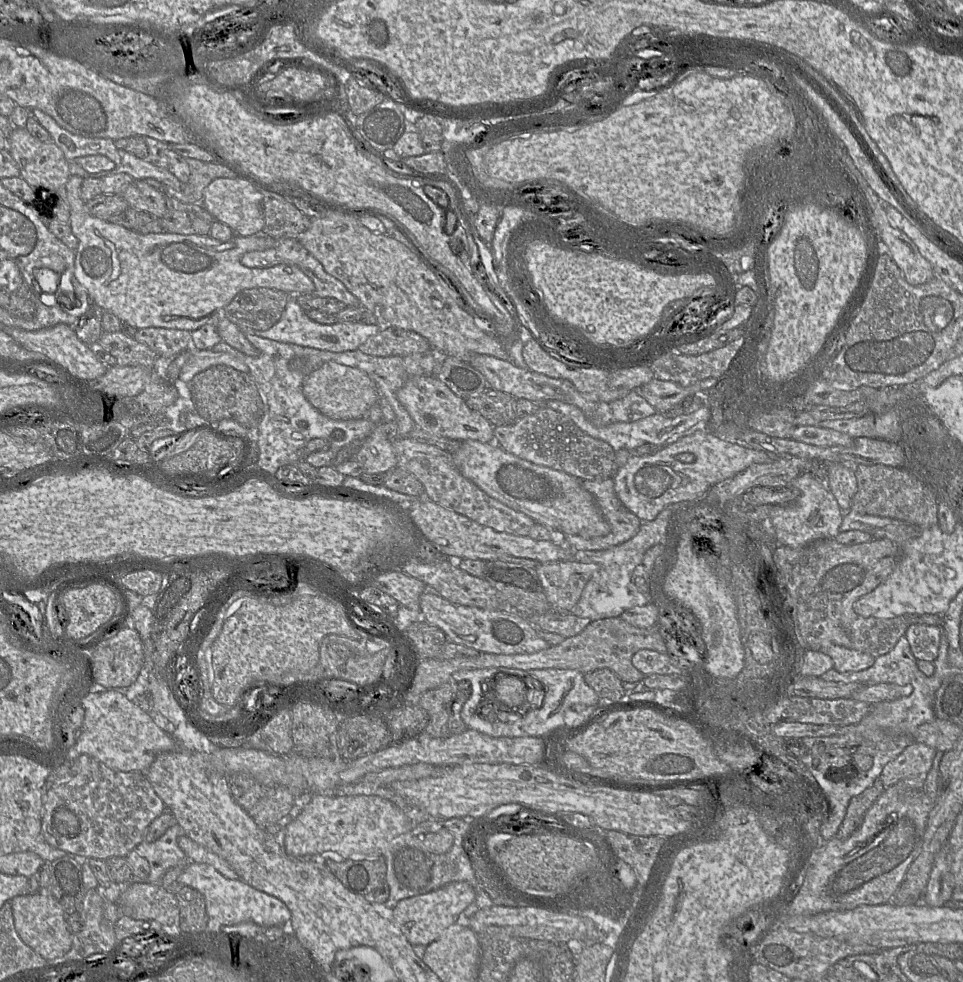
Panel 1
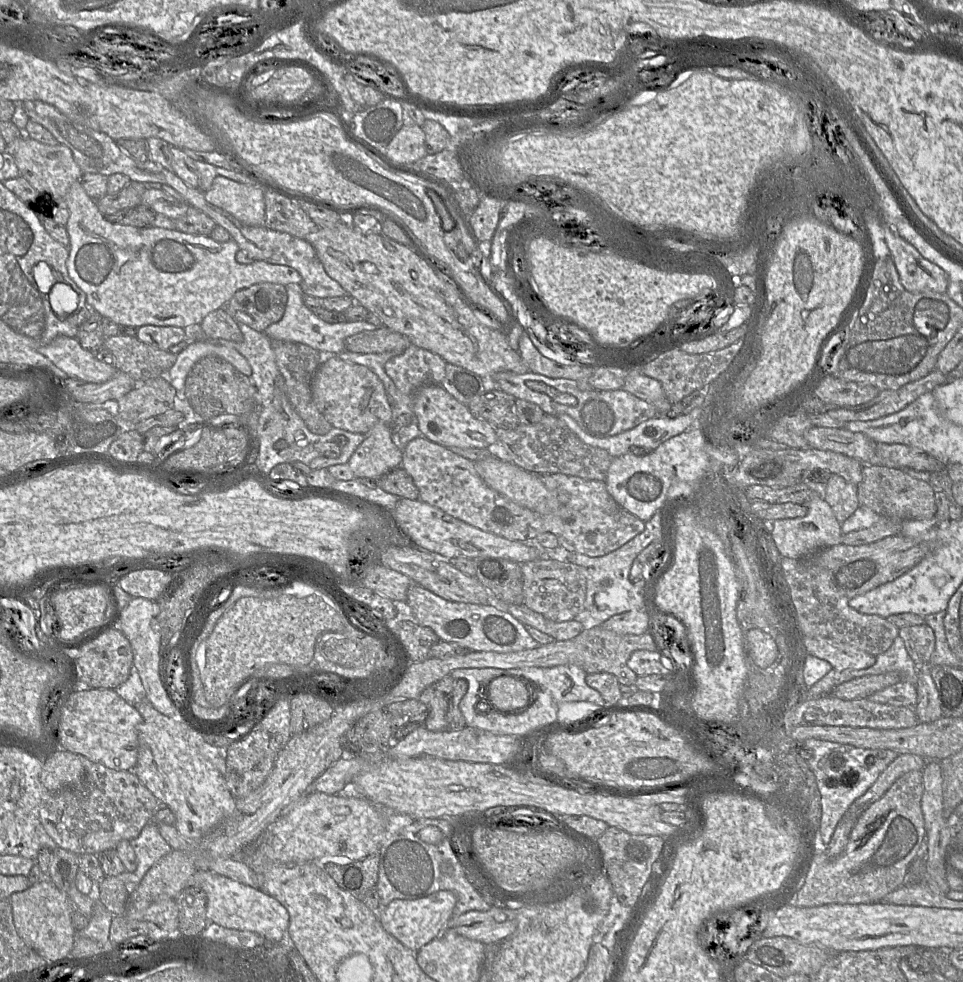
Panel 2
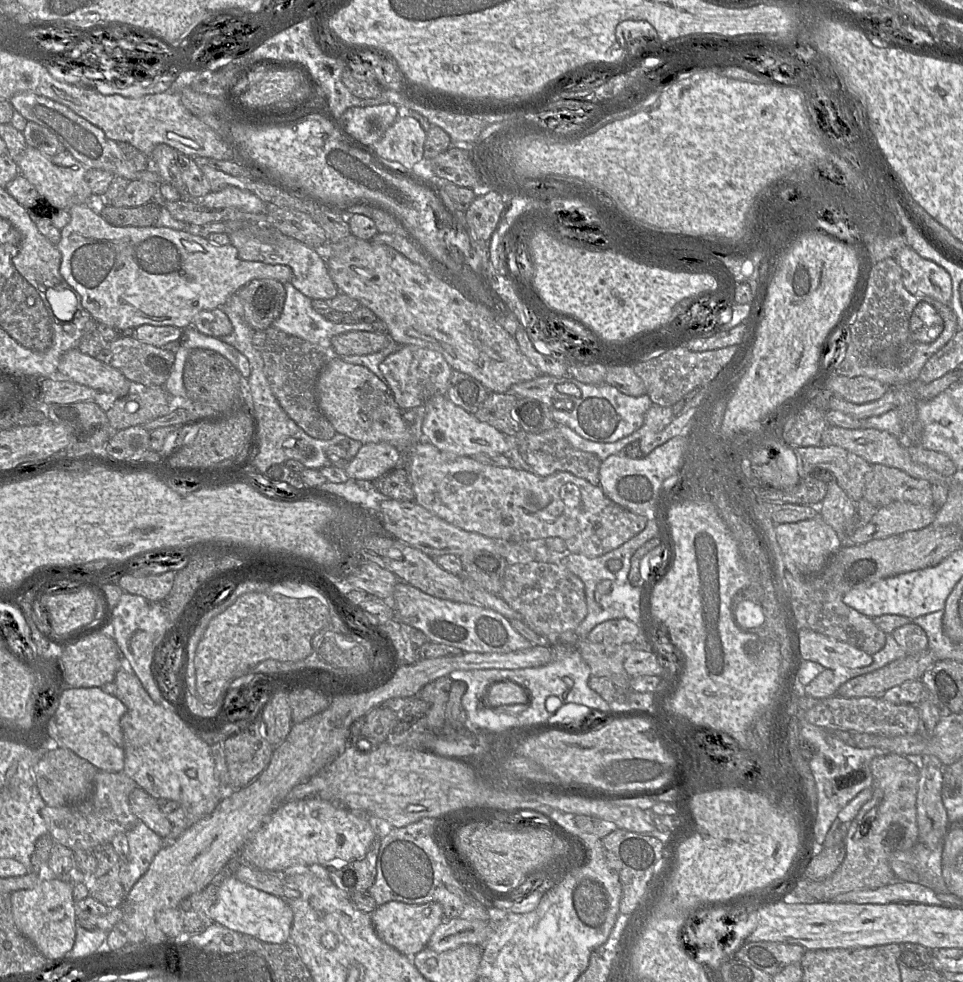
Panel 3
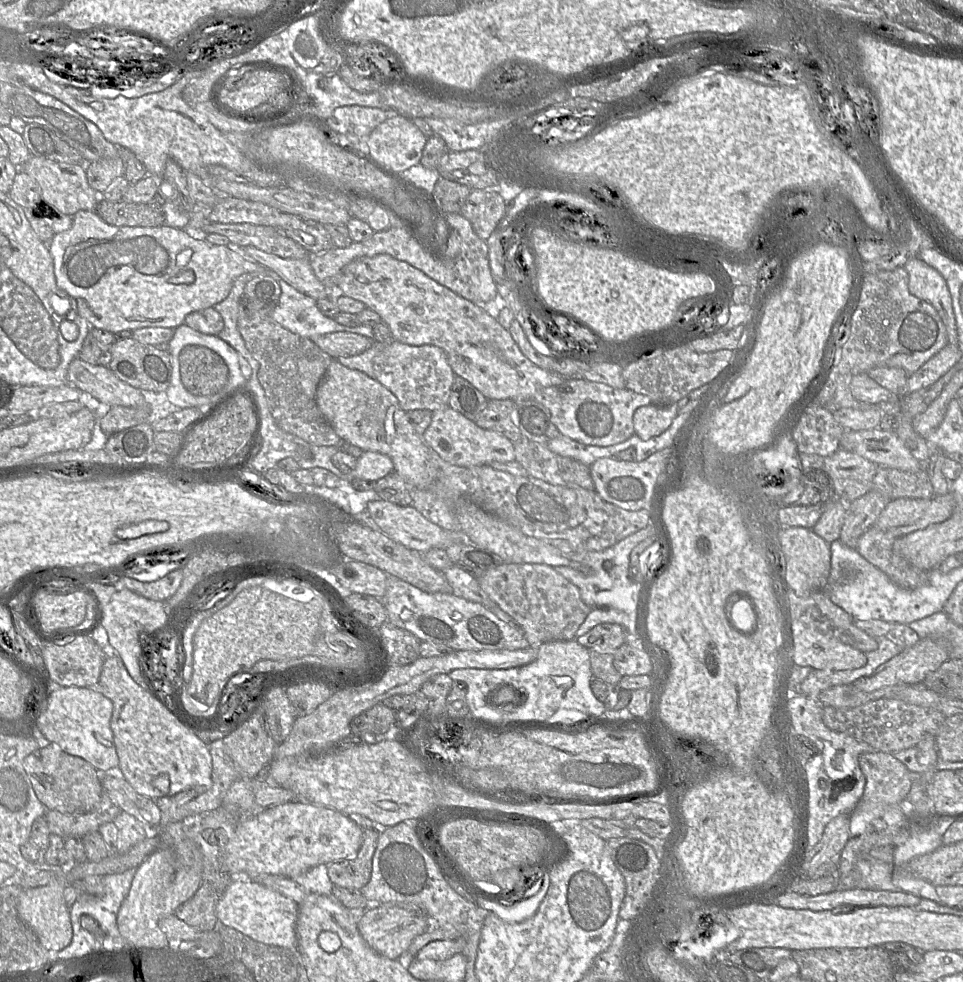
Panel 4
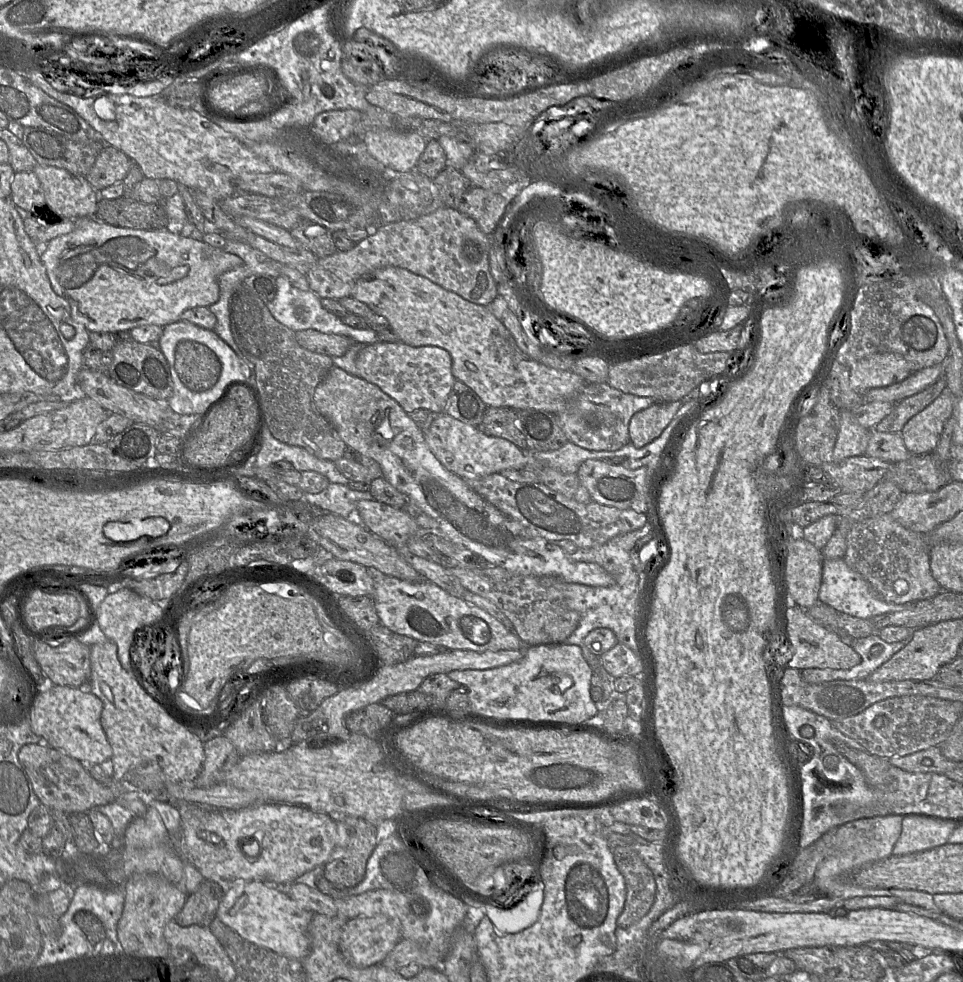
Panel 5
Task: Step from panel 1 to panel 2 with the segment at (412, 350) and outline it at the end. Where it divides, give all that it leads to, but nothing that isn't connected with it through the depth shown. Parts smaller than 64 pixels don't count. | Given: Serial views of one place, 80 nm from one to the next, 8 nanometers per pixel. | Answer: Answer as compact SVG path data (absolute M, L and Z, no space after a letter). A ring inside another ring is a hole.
M387 327L373 331L363 331L346 338L346 351L358 354L381 354L391 350L406 350L411 341L408 337Z

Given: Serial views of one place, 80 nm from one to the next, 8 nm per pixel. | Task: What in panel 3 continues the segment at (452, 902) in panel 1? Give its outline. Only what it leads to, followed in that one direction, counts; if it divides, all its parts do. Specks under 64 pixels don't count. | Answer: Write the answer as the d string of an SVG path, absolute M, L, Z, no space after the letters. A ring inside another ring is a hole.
M390 901L377 906L371 913L374 929L381 940L407 957L413 957L428 944L435 929L444 921L443 908L440 903L429 902L421 905Z

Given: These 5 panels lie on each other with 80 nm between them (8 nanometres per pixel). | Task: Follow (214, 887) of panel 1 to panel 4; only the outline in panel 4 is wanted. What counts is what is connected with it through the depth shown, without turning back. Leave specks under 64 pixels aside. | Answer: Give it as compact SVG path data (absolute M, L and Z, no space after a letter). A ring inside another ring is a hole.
M235 877L216 904L217 919L251 939L267 945L297 948L298 904L251 878Z

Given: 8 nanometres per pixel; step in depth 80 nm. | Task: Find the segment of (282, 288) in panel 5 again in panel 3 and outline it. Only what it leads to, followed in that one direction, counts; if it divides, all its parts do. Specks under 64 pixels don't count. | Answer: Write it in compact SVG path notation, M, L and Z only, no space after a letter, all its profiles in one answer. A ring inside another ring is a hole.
M290 282L284 283L285 302L280 317L271 326L290 335L318 345L332 353L331 339L351 331L374 332L372 324L336 324L317 313L311 299L303 295Z

